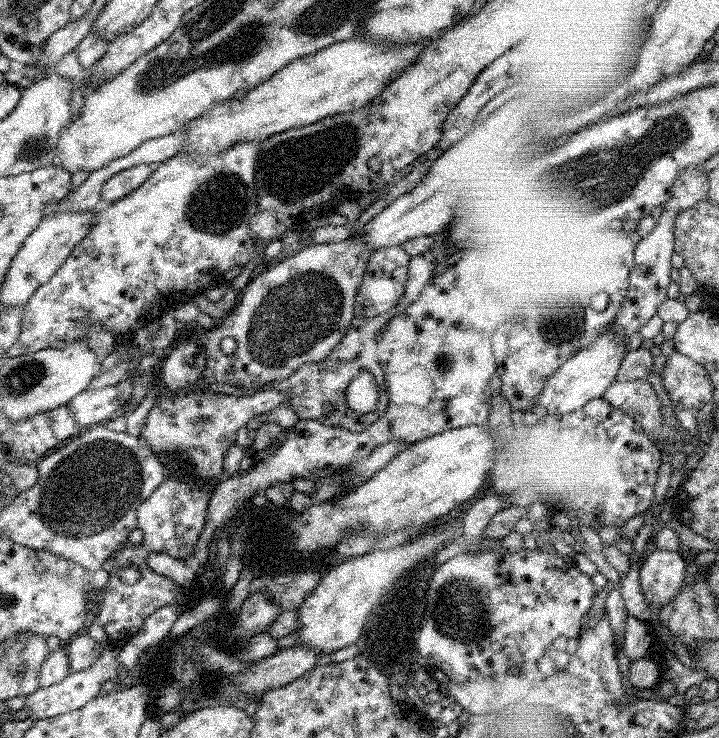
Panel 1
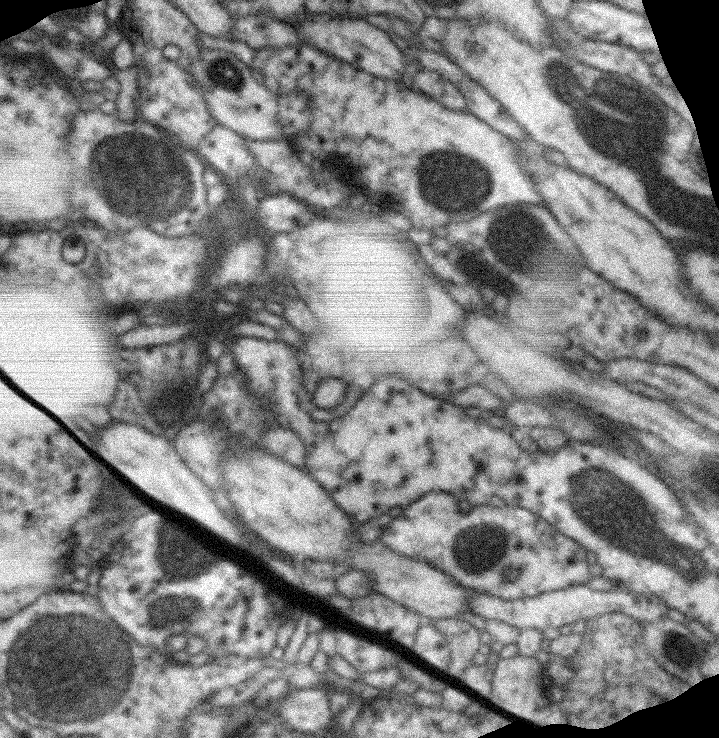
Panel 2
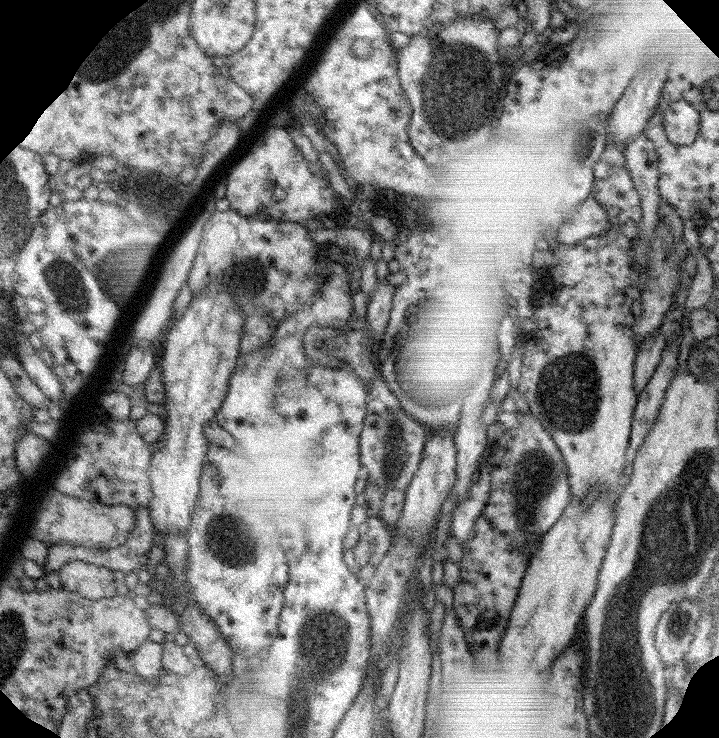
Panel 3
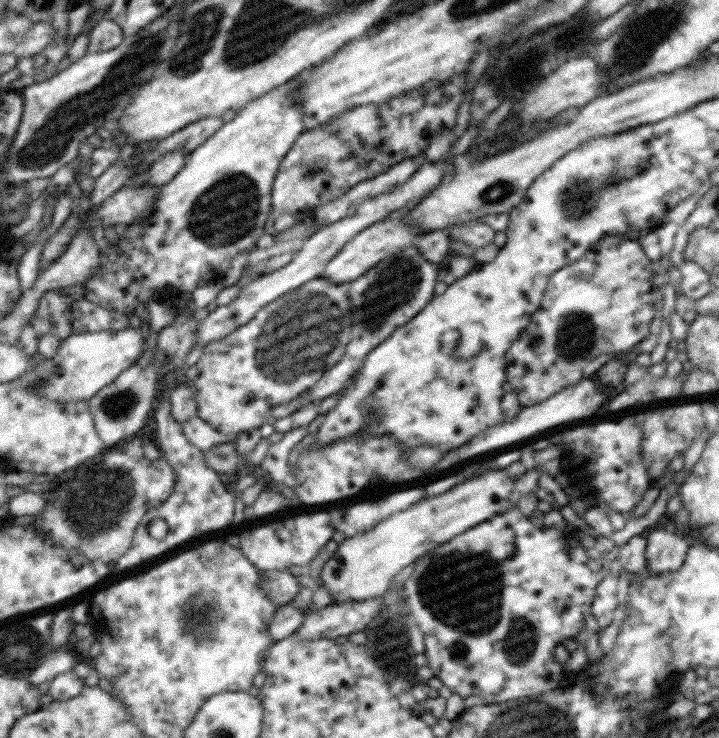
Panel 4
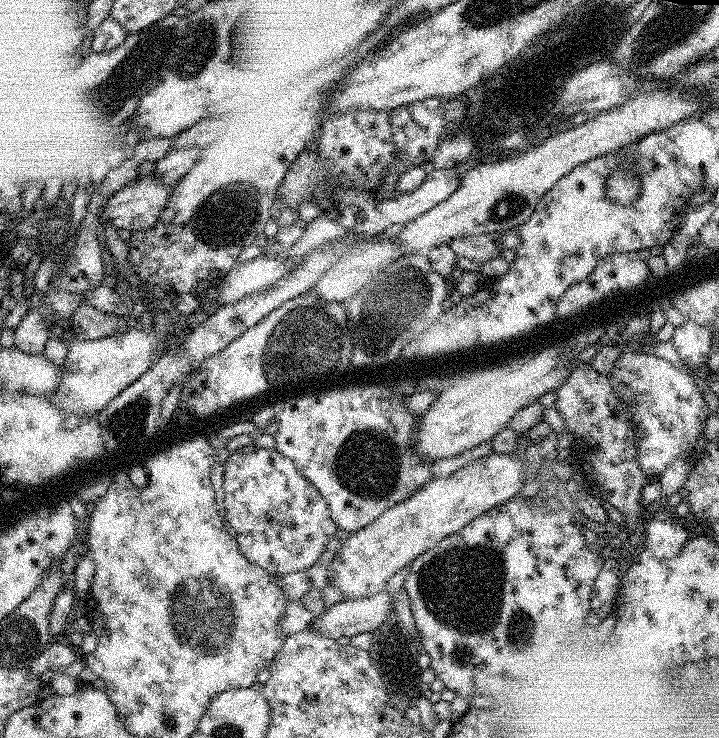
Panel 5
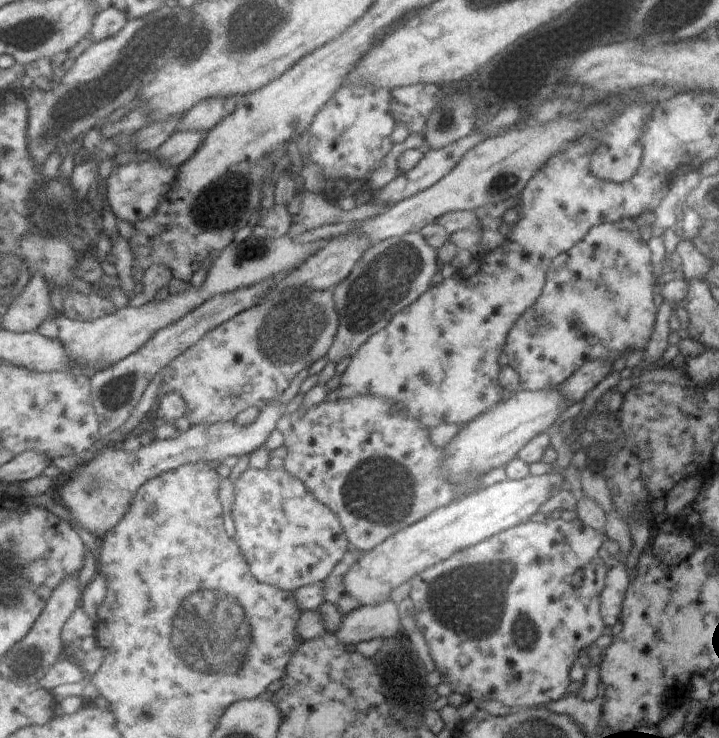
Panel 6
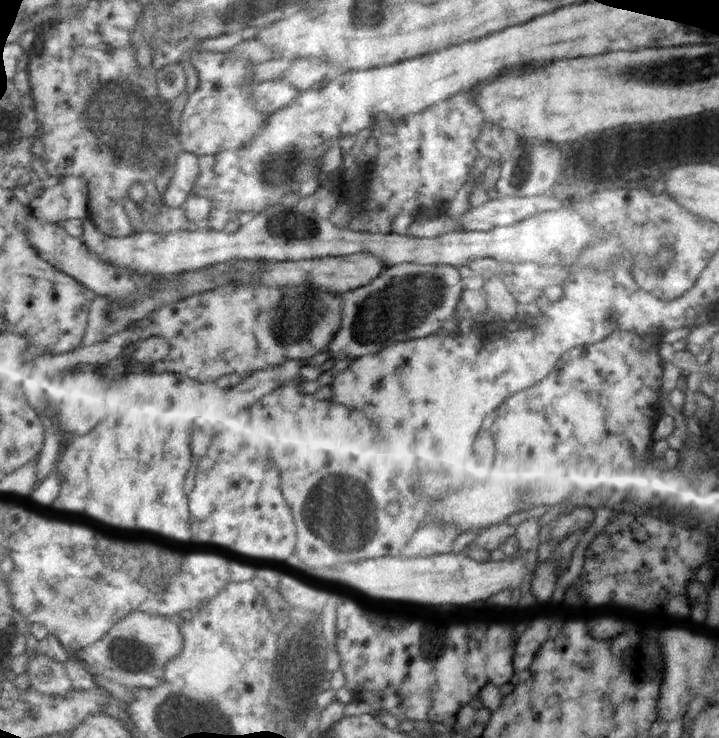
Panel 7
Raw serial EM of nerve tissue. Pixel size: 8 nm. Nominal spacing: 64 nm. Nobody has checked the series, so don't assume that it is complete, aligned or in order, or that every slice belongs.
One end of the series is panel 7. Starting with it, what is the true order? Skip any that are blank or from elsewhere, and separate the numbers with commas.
7, 6, 5, 4, 3, 2, 1

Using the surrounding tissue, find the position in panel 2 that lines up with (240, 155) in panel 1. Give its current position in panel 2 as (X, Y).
(506, 180)

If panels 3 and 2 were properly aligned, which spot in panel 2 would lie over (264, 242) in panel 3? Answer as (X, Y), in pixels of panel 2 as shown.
(219, 411)

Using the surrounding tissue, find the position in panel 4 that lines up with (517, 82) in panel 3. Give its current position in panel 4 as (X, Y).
(49, 468)

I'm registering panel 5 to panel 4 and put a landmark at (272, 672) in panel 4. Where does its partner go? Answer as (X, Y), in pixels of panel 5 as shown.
(271, 673)

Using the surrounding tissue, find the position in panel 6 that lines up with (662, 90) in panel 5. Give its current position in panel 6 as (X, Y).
(655, 73)

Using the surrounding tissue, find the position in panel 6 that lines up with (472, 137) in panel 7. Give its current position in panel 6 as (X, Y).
(388, 104)

